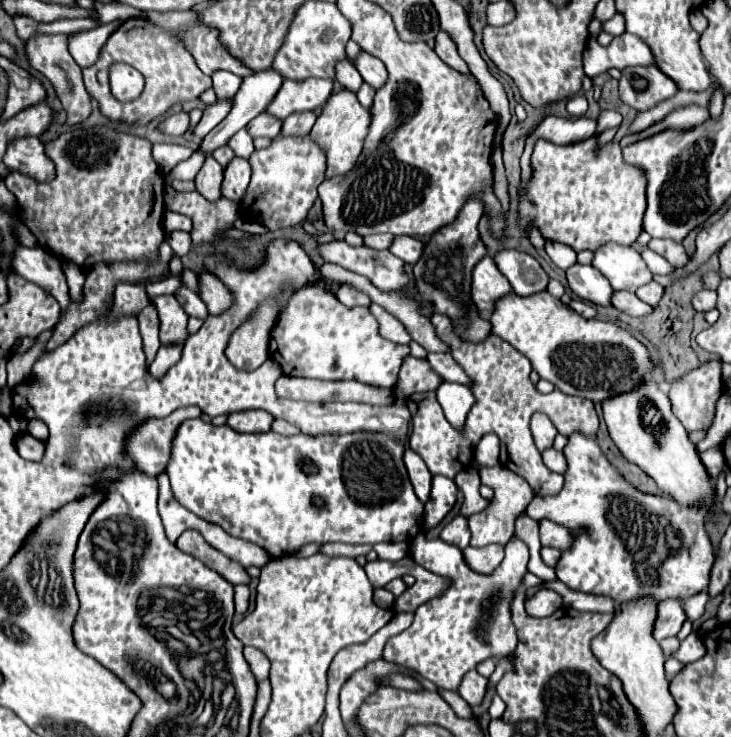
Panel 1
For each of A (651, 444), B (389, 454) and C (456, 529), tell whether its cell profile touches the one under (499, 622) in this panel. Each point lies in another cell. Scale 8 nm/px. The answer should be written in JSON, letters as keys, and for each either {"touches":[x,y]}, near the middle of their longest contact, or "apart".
{"A":"apart","B":{"touches":[414,537]},"C":{"touches":[450,543]}}

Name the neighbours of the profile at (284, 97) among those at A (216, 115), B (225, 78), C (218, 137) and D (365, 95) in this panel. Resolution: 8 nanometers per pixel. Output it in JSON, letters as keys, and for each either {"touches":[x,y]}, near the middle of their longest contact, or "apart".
{"A":"apart","B":"apart","C":{"touches":[274,95]},"D":"apart"}

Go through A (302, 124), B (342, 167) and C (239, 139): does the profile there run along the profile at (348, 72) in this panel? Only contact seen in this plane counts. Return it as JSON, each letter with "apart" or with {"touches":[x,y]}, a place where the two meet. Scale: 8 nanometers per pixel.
{"A":"apart","B":{"touches":[348,89]},"C":"apart"}

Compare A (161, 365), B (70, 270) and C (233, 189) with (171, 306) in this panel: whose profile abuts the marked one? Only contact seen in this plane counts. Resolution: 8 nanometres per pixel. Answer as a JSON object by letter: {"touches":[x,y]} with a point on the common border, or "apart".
{"A":{"touches":[172,343]},"B":"apart","C":"apart"}

